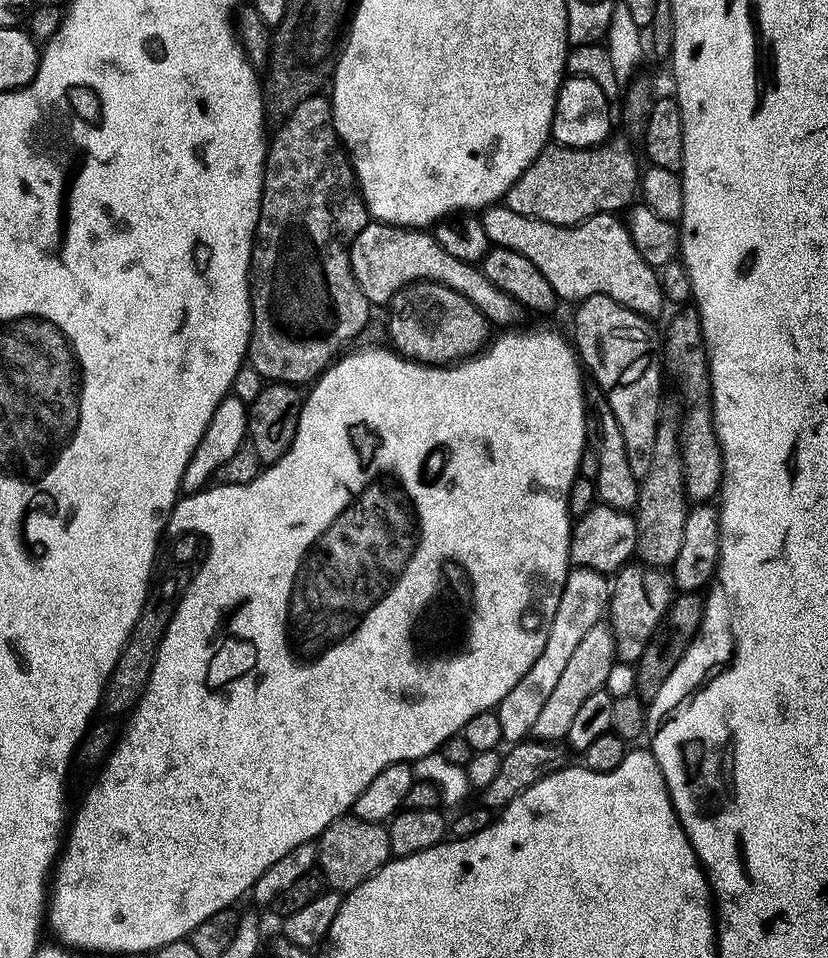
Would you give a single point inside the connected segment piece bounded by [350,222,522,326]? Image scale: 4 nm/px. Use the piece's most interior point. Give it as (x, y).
(385, 258)

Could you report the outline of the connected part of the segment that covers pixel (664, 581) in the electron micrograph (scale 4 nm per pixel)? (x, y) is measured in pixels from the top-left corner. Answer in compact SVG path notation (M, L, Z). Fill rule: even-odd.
M629 562L615 573L610 584L610 595L606 609L606 620L616 643L617 661L635 665L642 658L642 650L653 640L664 615L672 605L674 585L667 571L653 568L643 562Z

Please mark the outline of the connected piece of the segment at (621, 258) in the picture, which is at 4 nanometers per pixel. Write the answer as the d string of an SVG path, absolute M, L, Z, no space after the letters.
M493 206L483 209L480 221L486 230L489 245L500 245L528 258L542 272L546 281L550 282L561 301L579 302L594 294L606 294L606 298L614 298L614 302L634 310L639 316L655 318L663 314L666 299L661 277L657 269L651 268L646 258L638 254L638 246L634 246L630 238L627 223L619 215L603 212L580 224L551 224L526 218L526 214L514 214L514 210L507 206Z

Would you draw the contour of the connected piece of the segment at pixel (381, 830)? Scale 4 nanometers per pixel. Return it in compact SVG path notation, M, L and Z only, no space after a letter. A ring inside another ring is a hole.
M355 814L341 816L318 838L318 868L322 879L329 889L341 894L350 893L366 882L366 878L388 863L391 856L387 827L383 823L358 818Z

